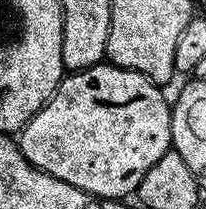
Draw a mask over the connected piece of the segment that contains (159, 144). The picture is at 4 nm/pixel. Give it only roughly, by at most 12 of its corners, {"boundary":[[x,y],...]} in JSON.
{"boundary":[[107,62],[65,75],[18,133],[67,184],[135,189],[172,148],[149,76]]}

